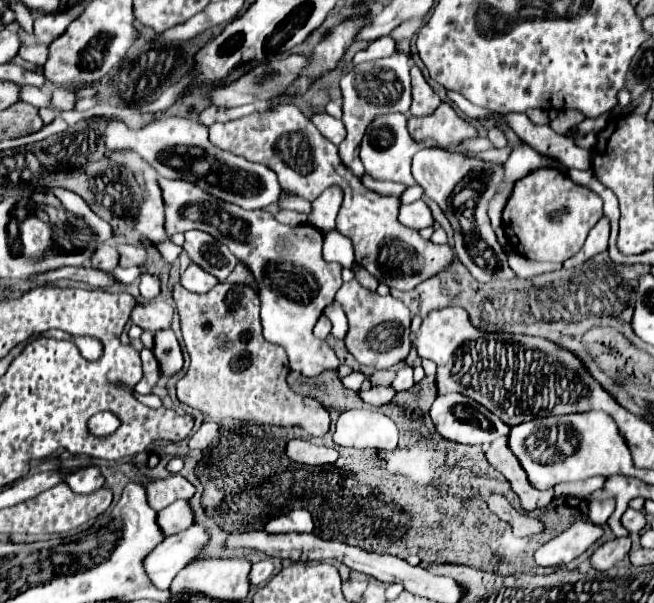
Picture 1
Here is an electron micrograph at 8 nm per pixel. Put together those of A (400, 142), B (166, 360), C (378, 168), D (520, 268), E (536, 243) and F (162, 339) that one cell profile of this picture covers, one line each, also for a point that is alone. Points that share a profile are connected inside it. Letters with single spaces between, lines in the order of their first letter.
A C
B F
D
E

